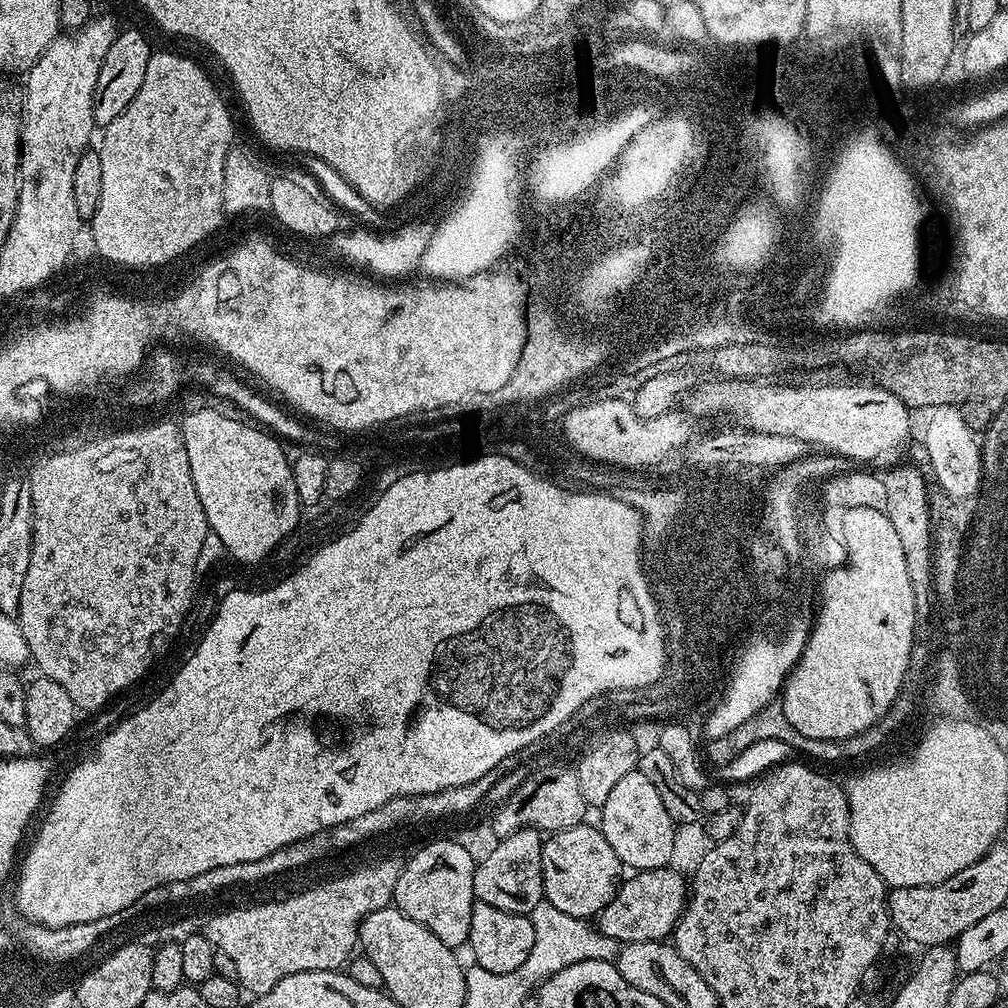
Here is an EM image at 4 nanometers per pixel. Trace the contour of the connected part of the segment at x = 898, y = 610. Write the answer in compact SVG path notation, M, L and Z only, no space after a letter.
M858 506L843 513L842 535L847 544L846 566L829 571L820 581L820 609L816 608L808 644L796 667L784 681L788 721L810 739L848 739L875 729L893 709L908 677L916 635L918 597L910 582L906 554L898 530L880 508Z

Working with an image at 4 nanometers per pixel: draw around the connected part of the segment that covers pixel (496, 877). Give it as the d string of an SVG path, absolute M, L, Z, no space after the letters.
M523 828L514 834L503 837L497 844L500 845L484 861L481 859L476 865L474 894L477 900L486 902L490 906L498 906L498 910L531 914L534 906L538 906L544 900L544 879L542 878L544 840L541 833L535 828Z

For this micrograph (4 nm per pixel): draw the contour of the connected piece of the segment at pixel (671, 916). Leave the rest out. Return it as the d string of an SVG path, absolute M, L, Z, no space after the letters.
M675 867L666 868L646 868L629 875L623 881L614 894L614 898L598 917L598 927L602 934L614 938L621 945L637 944L638 942L650 942L651 940L667 941L675 933L676 923L680 920L680 915L684 913L684 907L688 904L690 895L690 884L680 872L675 872Z

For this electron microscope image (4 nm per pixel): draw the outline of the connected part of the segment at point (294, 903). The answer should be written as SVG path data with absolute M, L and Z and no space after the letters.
M384 864L384 867L375 868L375 871L359 872L359 875L348 876L347 878L332 881L329 883L328 887L319 888L319 891L311 892L307 896L300 896L297 900L289 900L286 904L280 904L280 907L256 908L251 911L234 912L231 916L223 916L216 920L215 923L212 923L211 927L208 928L208 936L210 936L212 940L215 940L214 947L216 947L217 952L226 954L234 961L236 980L241 989L243 989L245 993L252 992L248 994L251 994L253 997L261 996L271 990L278 981L282 978L286 978L290 974L298 974L299 972L305 972L306 970L339 969L341 965L353 955L354 949L357 947L360 924L363 923L367 916L374 914L374 910L387 908L393 903L397 882L396 868L392 867L392 864Z

